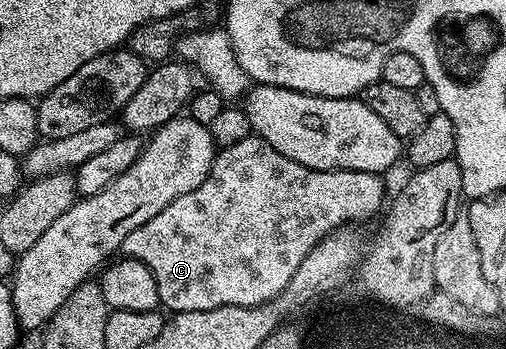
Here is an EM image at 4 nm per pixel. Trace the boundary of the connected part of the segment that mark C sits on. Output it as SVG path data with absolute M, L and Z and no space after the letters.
M252 134L233 146L218 149L207 180L197 190L189 190L189 194L181 194L169 202L149 222L137 226L125 238L121 252L124 257L149 266L157 282L159 303L168 313L213 310L221 306L252 308L281 294L309 252L331 232L354 225L354 220L367 220L379 207L382 209L383 179L378 172L322 172L301 166L301 162L285 158L285 154Z

